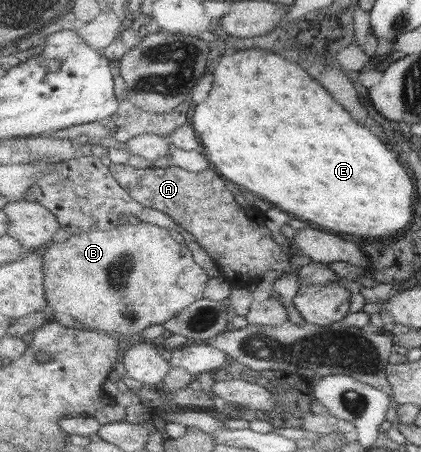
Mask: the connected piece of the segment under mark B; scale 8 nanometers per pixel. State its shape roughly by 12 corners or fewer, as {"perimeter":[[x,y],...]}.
{"perimeter":[[122,222],[43,255],[49,307],[138,339],[212,277],[168,228]]}

